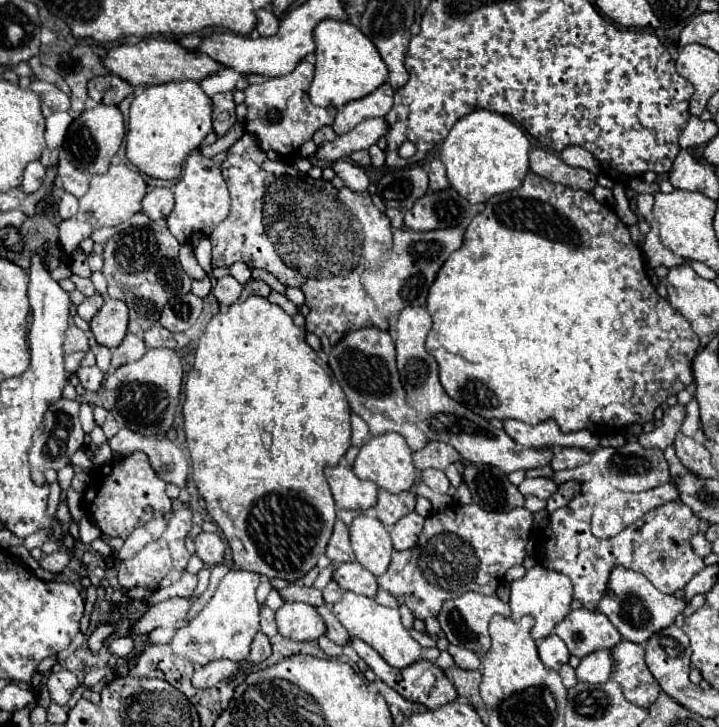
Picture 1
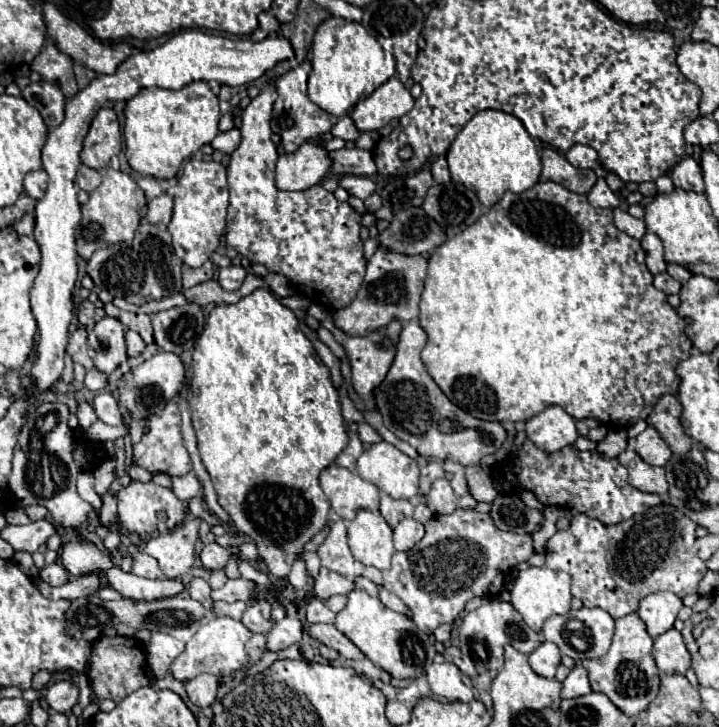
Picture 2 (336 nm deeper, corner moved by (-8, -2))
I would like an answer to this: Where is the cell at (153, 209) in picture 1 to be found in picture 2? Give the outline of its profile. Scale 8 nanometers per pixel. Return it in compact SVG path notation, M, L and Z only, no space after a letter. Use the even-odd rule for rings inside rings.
M164 193L164 195L160 195L160 197L156 197L156 199L152 199L148 203L146 219L150 223L164 223L164 225L168 225L170 219L172 219L172 207L174 207L174 199Z

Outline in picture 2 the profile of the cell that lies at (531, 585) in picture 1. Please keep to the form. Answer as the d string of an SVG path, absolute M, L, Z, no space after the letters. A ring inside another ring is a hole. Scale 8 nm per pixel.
M528 567L526 571L520 571L512 589L512 607L522 615L526 625L534 629L536 633L542 631L542 625L552 615L566 615L570 611L570 577L562 571L552 571L548 567Z

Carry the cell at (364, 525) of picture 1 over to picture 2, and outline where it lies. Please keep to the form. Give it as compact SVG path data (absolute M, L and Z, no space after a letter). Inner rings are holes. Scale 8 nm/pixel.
M362 509L348 525L348 545L360 563L372 565L380 571L390 567L394 555L392 529L380 513Z

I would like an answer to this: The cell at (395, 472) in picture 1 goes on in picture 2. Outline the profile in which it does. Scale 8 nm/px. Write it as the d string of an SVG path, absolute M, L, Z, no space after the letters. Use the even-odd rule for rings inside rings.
M380 441L366 449L358 459L356 471L392 499L412 499L418 495L418 463L392 443Z

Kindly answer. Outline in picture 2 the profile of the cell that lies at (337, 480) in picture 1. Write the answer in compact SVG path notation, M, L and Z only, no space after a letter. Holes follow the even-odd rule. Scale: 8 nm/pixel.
M330 465L320 473L320 487L326 493L326 497L330 499L332 509L346 521L352 521L360 509L378 511L378 505L380 505L378 487L374 483L370 483L370 481L360 479L354 471L348 471L348 469L340 467L340 465Z

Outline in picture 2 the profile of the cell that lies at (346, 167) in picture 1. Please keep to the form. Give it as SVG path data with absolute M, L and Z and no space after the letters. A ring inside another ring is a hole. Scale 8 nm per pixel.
M342 175L340 177L340 187L344 187L350 195L354 195L354 197L358 197L358 199L368 199L372 193L374 193L374 189L376 189L376 185L374 185L374 181L370 179L370 177L362 177L362 175Z

